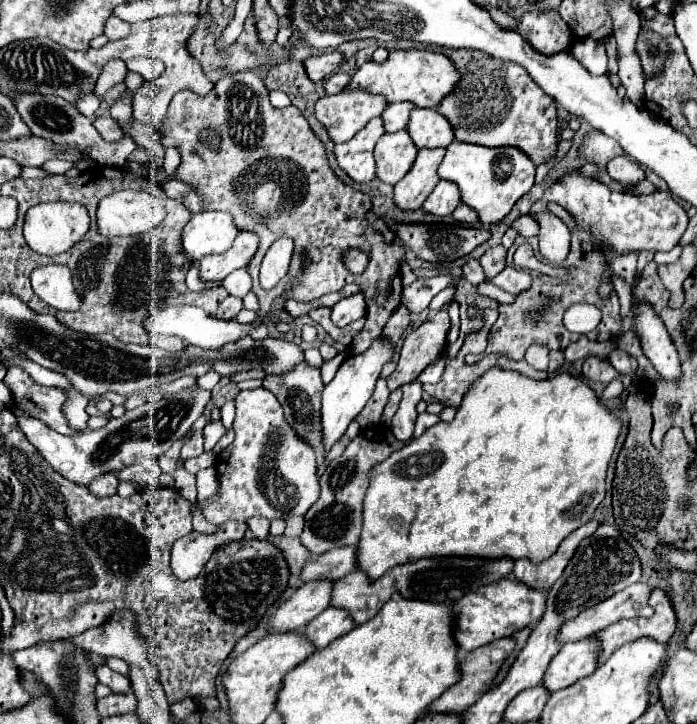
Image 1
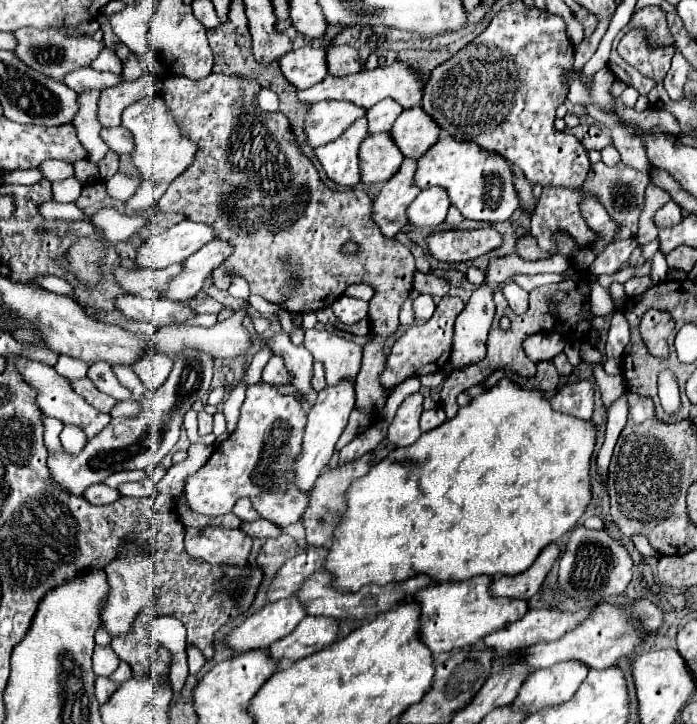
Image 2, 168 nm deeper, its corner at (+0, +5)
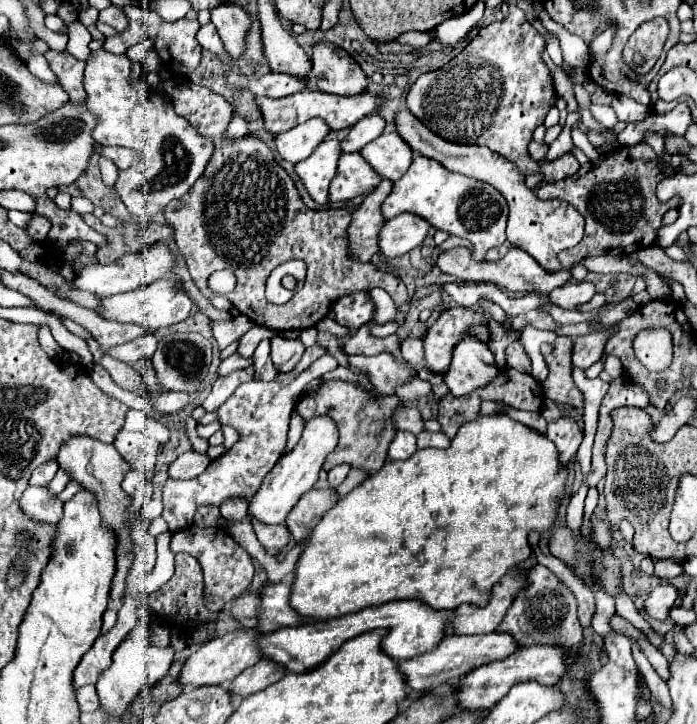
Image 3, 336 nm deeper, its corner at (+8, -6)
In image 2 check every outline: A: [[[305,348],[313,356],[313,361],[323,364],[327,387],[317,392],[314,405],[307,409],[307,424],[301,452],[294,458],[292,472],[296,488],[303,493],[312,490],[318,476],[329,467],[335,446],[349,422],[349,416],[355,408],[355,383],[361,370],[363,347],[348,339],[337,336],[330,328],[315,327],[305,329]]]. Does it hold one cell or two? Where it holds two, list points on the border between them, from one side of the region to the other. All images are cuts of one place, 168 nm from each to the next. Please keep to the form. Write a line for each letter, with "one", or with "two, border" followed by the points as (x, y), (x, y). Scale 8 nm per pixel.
A: two, border (354, 385), (348, 380), (342, 379), (336, 384), (327, 386)

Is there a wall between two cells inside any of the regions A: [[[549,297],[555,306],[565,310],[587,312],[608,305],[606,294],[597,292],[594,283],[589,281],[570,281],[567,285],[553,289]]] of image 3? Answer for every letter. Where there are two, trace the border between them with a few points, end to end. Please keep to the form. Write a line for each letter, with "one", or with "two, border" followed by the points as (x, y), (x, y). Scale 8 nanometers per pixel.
A: two, border (597, 292), (589, 300), (578, 304), (575, 308)

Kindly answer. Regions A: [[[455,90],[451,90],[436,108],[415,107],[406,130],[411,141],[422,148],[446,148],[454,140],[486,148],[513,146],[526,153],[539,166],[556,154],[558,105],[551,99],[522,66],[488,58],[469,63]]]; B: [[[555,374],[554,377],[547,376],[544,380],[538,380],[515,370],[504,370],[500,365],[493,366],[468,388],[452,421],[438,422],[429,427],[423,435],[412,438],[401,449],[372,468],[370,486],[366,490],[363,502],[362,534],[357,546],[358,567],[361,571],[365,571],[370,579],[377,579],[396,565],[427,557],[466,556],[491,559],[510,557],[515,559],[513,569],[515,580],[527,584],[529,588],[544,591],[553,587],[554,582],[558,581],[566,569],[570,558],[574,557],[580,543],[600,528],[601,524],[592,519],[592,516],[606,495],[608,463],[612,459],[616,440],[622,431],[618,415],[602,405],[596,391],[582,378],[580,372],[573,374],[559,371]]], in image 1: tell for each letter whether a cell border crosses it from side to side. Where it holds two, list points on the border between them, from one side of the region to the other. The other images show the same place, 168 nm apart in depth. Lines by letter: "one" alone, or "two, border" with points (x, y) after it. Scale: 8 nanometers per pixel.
A: two, border (434, 108), (450, 123), (455, 139)
B: two, border (592, 519), (576, 528), (546, 558), (535, 561), (524, 556), (515, 560)

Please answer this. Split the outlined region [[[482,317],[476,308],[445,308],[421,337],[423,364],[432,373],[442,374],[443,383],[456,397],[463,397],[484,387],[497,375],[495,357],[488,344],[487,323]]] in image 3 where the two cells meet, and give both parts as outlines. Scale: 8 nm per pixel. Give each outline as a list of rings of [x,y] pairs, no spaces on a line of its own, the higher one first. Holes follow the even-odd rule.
[[[445,308],[421,337],[423,364],[432,373],[444,374],[449,369],[453,348],[465,333],[473,332],[488,342],[487,323],[476,308]]]
[[[468,332],[457,340],[449,369],[442,374],[442,378],[451,395],[463,397],[484,387],[496,375],[496,361],[488,342]]]

